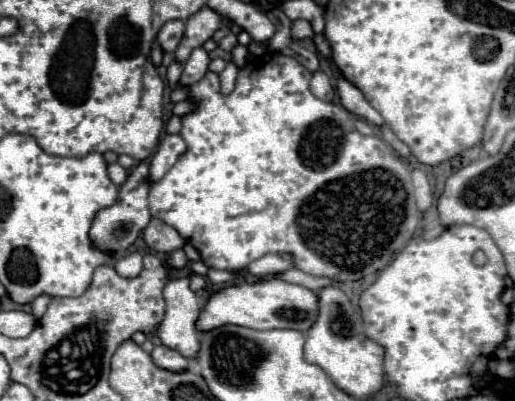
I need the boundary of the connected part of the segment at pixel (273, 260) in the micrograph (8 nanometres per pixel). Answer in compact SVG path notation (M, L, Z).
M264 255L262 259L250 263L246 273L252 273L252 275L268 275L268 273L286 271L290 267L294 267L290 255Z

